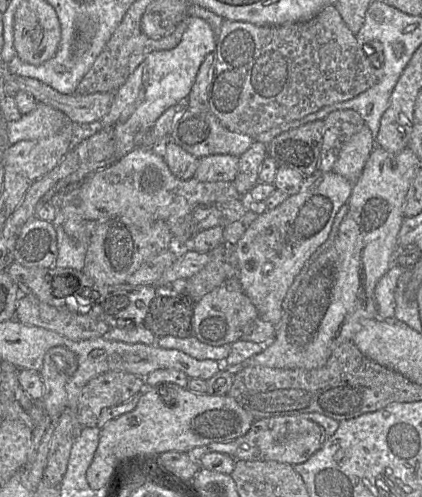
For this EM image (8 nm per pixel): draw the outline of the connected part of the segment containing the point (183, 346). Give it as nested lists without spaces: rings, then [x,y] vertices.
[[[165,336],[157,339],[155,344],[161,348],[182,351],[198,360],[216,360],[217,362],[222,362],[222,366],[231,350],[231,344],[211,346],[201,342],[195,336],[188,338]]]

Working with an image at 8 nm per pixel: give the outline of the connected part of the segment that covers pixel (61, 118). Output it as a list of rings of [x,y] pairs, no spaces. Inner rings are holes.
[[[38,104],[33,111],[21,115],[18,120],[7,121],[9,144],[52,136],[69,121],[71,120],[63,112]]]

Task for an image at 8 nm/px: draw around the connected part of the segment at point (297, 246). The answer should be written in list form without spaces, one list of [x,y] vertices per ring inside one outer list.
[[[316,170],[313,175],[304,178],[297,194],[289,196],[275,209],[267,210],[258,215],[235,245],[238,278],[242,290],[256,307],[261,320],[271,322],[275,326],[279,325],[283,313],[282,304],[290,286],[306,262],[328,239],[338,210],[342,205],[347,205],[352,185],[353,183],[334,171],[321,172]]]

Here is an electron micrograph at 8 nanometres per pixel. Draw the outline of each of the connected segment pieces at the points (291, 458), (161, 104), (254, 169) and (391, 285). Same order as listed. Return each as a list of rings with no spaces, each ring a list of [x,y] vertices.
[[[319,413],[277,416],[255,420],[249,431],[235,439],[235,460],[276,461],[297,465],[307,461],[336,432],[339,422]]]
[[[188,16],[188,25],[181,42],[173,49],[150,53],[114,92],[108,114],[98,122],[103,122],[103,127],[113,128],[115,159],[136,148],[134,137],[137,133],[150,131],[166,110],[186,101],[201,63],[215,48],[216,34],[210,24],[202,18]]]
[[[254,141],[239,157],[238,172],[232,183],[242,197],[248,197],[250,191],[259,183],[259,170],[267,156],[267,145]]]
[[[392,264],[379,279],[374,290],[376,317],[381,320],[395,320],[395,292],[398,280],[405,269]]]

